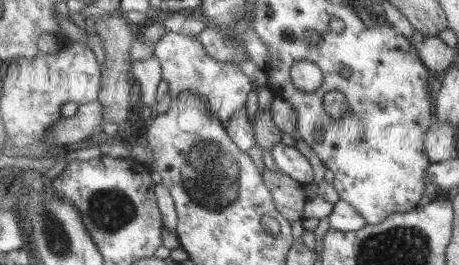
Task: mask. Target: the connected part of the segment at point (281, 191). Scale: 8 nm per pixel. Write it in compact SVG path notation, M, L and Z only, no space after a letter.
M260 169L264 185L268 187L268 191L272 193L274 205L280 211L280 215L286 221L302 221L302 205L308 201L304 195L304 185L294 181L292 177L284 175L284 173L272 173L268 169Z

